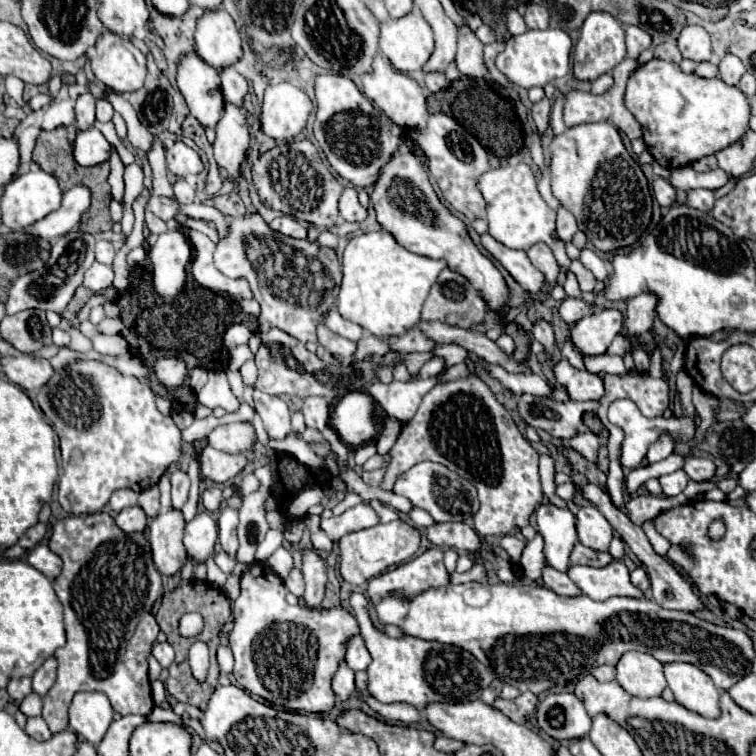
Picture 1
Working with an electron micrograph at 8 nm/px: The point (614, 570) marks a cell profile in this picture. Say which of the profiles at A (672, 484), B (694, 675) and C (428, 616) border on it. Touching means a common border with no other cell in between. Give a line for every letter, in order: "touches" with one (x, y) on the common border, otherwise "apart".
A: apart
B: apart
C: touches (611, 596)

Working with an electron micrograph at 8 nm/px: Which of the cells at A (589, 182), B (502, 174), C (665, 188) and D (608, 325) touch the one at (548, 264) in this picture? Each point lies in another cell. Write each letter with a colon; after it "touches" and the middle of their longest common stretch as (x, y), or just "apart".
A: apart
B: touches (550, 250)
C: apart
D: apart

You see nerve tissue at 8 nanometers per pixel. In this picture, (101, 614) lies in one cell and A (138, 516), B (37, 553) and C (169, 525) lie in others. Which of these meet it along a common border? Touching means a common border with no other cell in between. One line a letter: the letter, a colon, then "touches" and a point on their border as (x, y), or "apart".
A: touches (124, 530)
B: touches (58, 556)
C: touches (151, 555)

